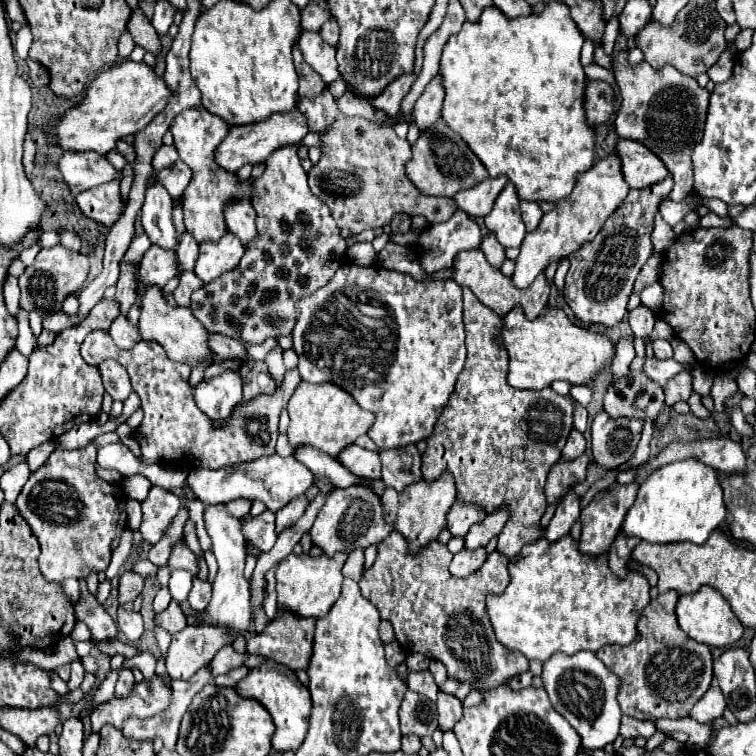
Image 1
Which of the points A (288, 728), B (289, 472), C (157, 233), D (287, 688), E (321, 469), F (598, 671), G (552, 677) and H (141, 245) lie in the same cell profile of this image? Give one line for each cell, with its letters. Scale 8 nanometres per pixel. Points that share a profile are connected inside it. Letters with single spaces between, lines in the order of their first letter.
A D
B
C
E
F G
H

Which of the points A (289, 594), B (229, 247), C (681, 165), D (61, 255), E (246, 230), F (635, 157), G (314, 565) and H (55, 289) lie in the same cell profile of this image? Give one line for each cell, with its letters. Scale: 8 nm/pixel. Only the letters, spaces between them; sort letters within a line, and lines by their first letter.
A G
B
C
D H
E
F

